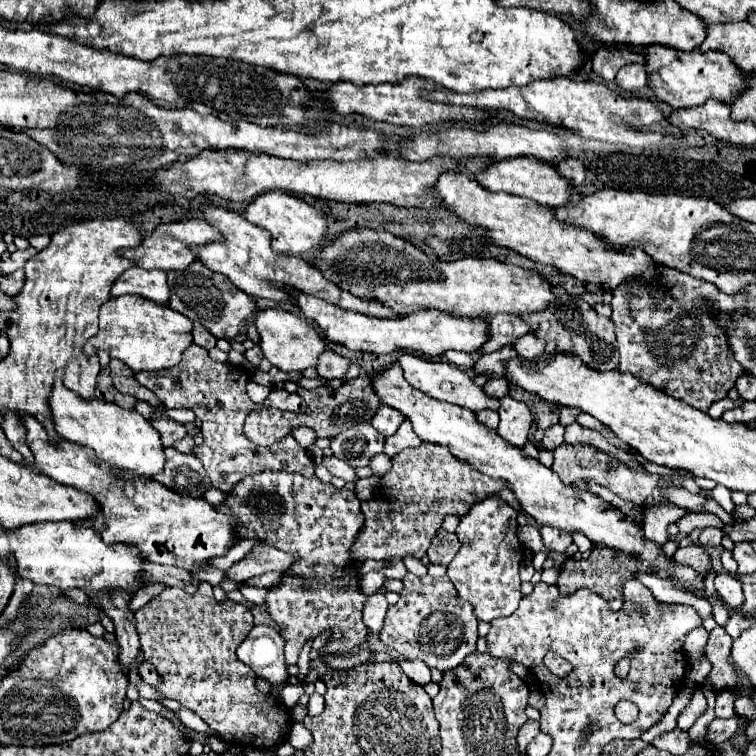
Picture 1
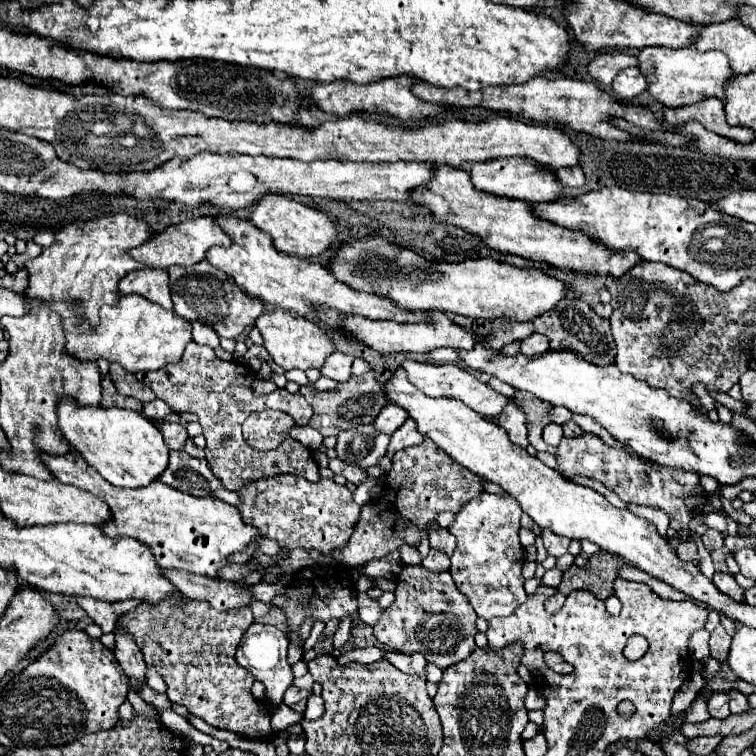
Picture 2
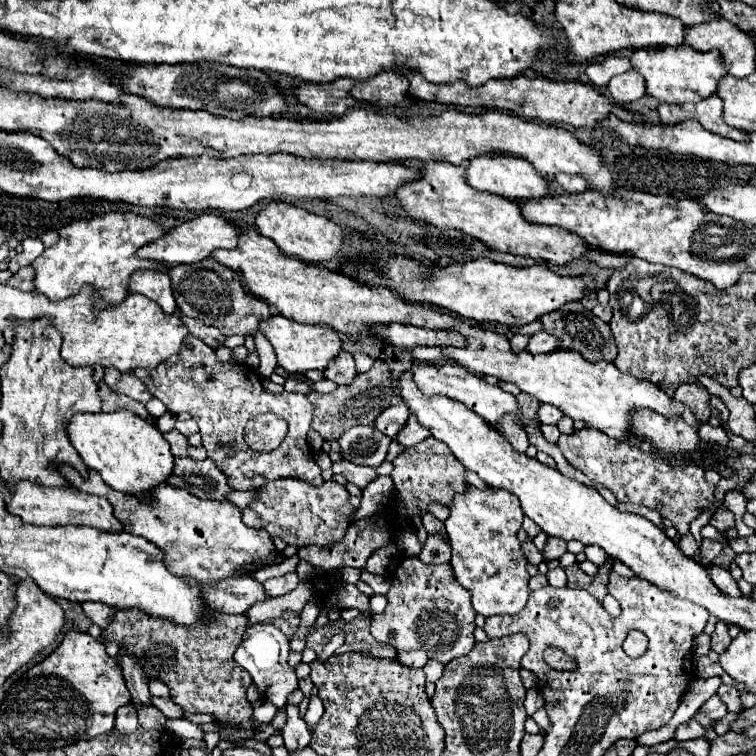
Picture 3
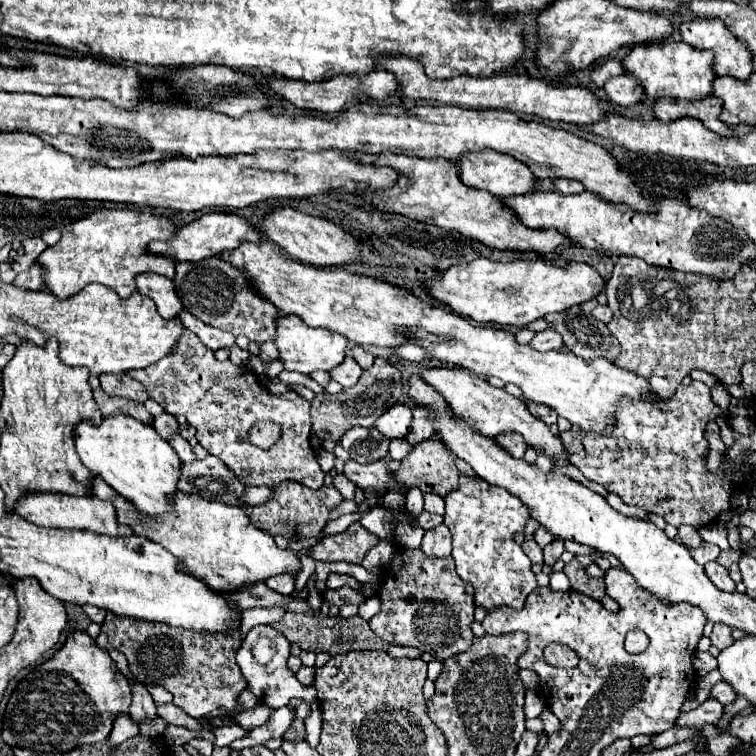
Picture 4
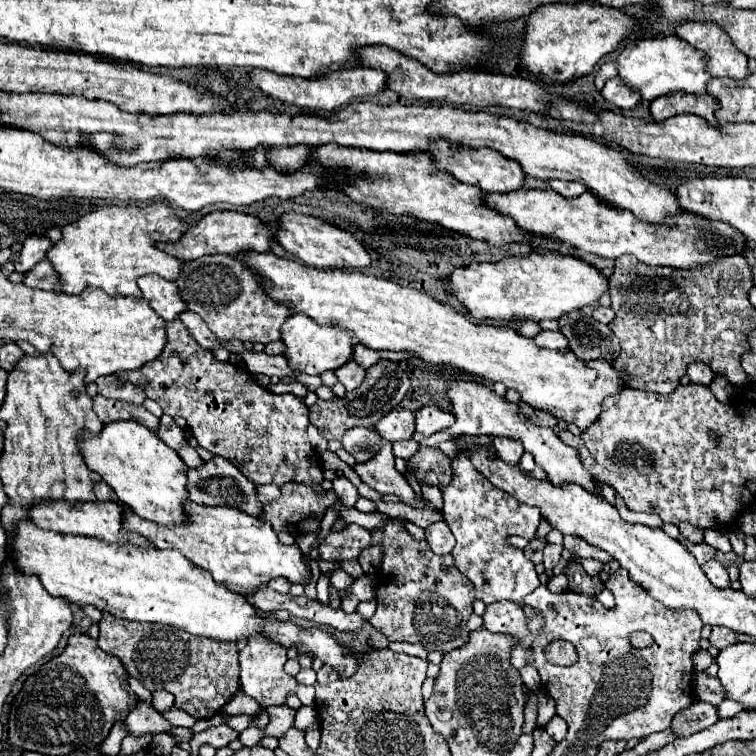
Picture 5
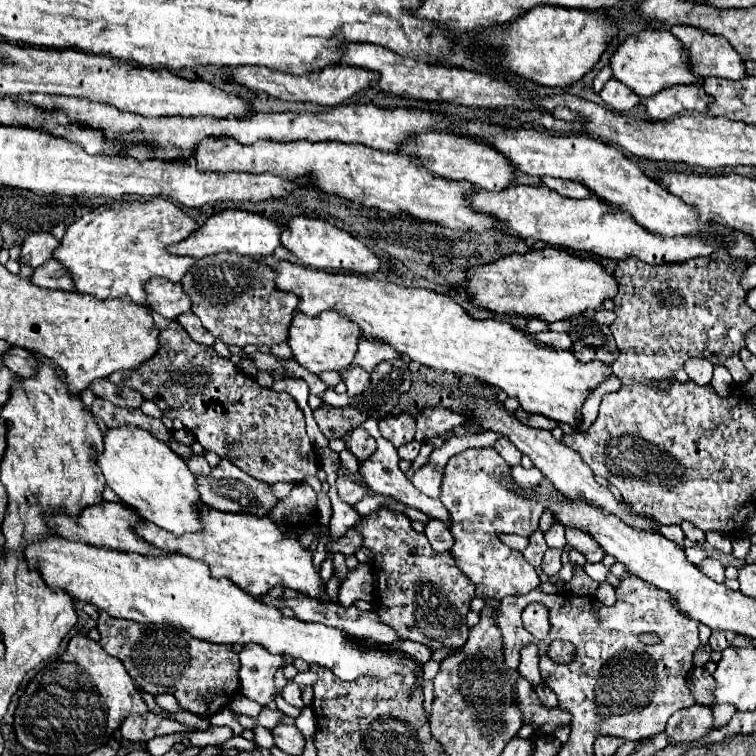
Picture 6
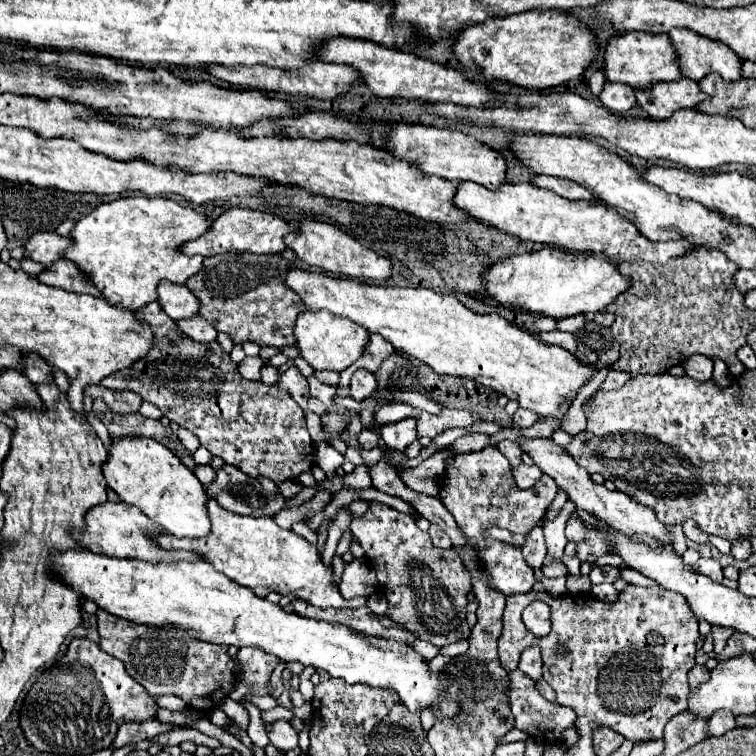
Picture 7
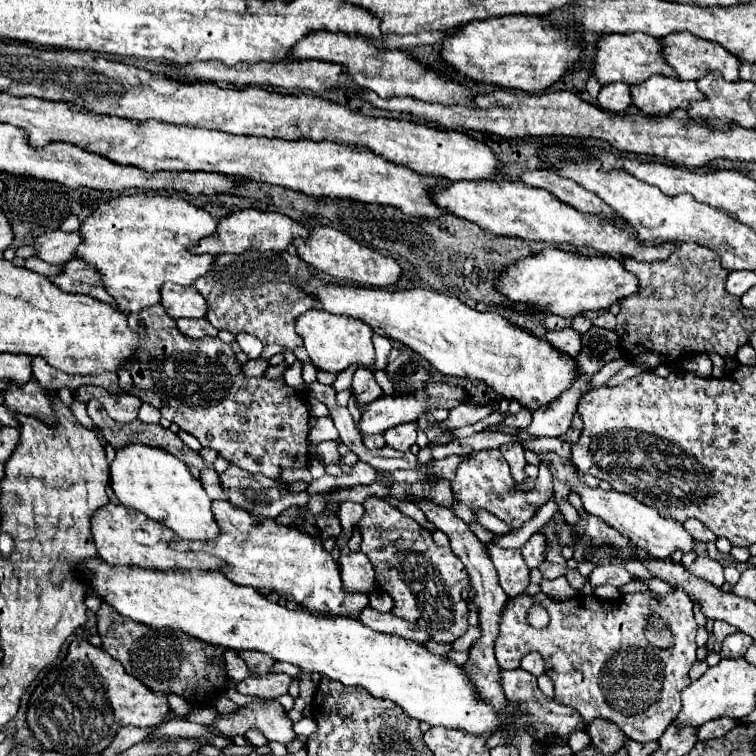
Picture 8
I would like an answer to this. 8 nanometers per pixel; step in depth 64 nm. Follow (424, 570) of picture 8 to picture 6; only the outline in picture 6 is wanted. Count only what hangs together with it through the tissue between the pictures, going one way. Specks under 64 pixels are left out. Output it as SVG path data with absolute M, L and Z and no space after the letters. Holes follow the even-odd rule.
M386 506L362 516L354 528L362 534L364 546L374 552L372 566L378 576L380 594L380 608L376 612L380 620L400 632L400 636L422 642L432 650L464 646L468 640L466 614L476 588L472 588L472 580L460 572L454 556L432 550L426 534L418 534L408 516Z

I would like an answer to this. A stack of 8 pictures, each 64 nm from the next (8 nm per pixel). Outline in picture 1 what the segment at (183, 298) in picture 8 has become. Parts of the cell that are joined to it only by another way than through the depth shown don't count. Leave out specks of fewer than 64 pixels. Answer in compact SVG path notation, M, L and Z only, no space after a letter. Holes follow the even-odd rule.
M140 266L128 268L112 286L112 296L138 294L156 304L168 306L170 288L166 282L166 272L160 270L144 270Z

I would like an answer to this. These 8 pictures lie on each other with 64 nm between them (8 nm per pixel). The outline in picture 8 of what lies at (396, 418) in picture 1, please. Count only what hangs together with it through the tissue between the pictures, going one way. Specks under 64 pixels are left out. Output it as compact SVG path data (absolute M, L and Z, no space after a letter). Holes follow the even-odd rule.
M412 422L412 424L402 424L400 428L390 428L388 432L384 432L384 440L390 448L406 452L416 442L416 424Z

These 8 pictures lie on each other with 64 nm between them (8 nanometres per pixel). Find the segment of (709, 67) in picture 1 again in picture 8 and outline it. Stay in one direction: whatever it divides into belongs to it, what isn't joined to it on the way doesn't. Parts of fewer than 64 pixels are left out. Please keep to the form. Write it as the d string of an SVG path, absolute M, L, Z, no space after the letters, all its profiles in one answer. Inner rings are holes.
M604 34L598 40L594 58L590 62L590 70L594 76L598 76L600 84L610 84L610 82L626 82L626 84L638 84L648 80L652 74L662 74L662 76L676 76L672 68L668 68L662 62L660 56L662 40L656 40L648 34Z

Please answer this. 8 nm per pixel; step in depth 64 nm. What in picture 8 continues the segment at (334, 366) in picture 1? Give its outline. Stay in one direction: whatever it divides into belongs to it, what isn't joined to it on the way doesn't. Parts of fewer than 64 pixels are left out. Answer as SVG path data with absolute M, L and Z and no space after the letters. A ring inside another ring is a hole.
M358 368L354 372L354 380L352 380L352 392L356 396L356 400L364 406L370 404L372 400L382 396L382 388L378 386L378 382L374 380L372 370L368 368Z

